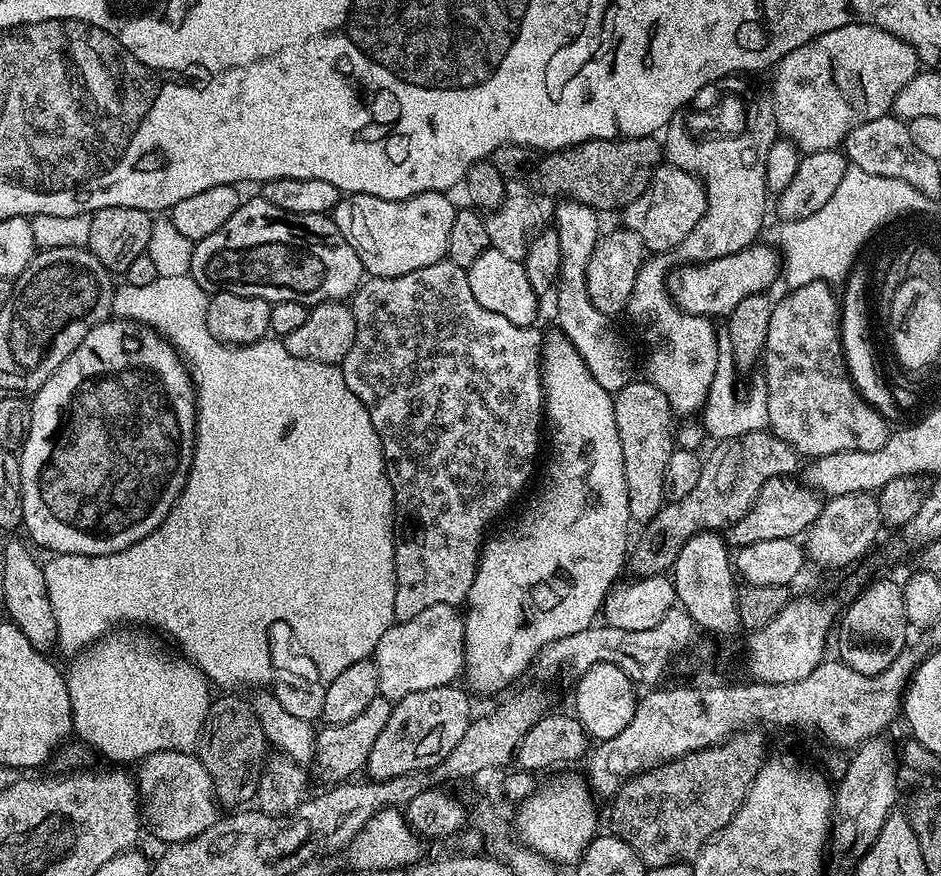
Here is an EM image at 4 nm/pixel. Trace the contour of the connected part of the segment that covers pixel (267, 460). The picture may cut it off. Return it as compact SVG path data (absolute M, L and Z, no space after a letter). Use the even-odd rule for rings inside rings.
M192 275L178 278L157 276L154 282L146 286L130 286L121 283L115 289L112 298L112 310L117 317L134 320L147 328L154 328L179 353L192 379L196 400L196 444L192 448L192 468L184 483L180 496L166 514L166 518L146 538L134 542L126 550L101 556L83 556L82 554L56 554L52 561L44 564L46 590L50 606L54 610L56 623L56 641L64 652L80 654L89 646L107 637L115 624L149 624L152 628L161 628L168 636L180 643L187 659L199 673L213 685L221 684L224 690L240 690L243 684L264 684L268 680L268 656L270 641L268 628L281 620L294 630L300 640L303 651L316 660L315 675L327 682L338 678L342 670L354 666L354 662L369 659L375 653L378 642L392 624L397 623L394 614L394 594L396 593L396 538L394 535L394 509L392 506L392 483L388 481L388 469L384 462L382 442L366 406L346 386L343 371L337 365L323 364L313 360L294 358L286 350L283 342L276 338L265 338L257 344L233 346L214 339L206 326L206 310L209 293L194 282Z

